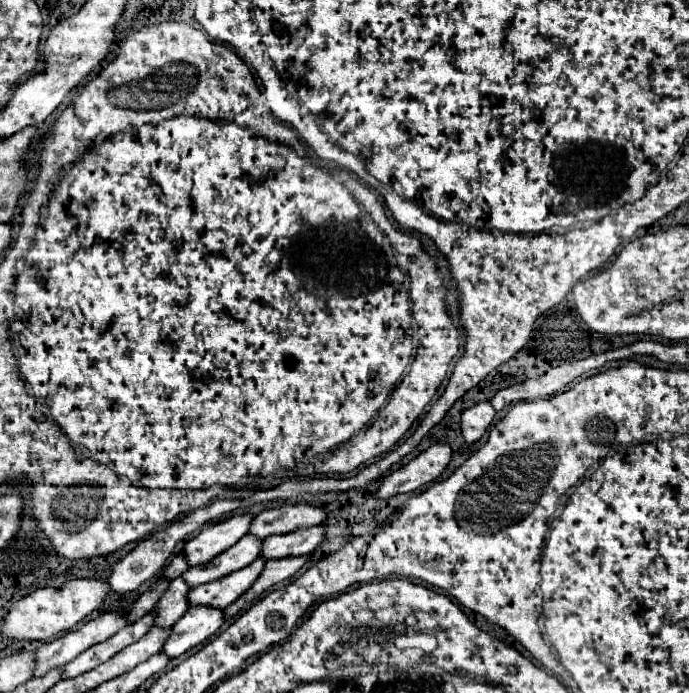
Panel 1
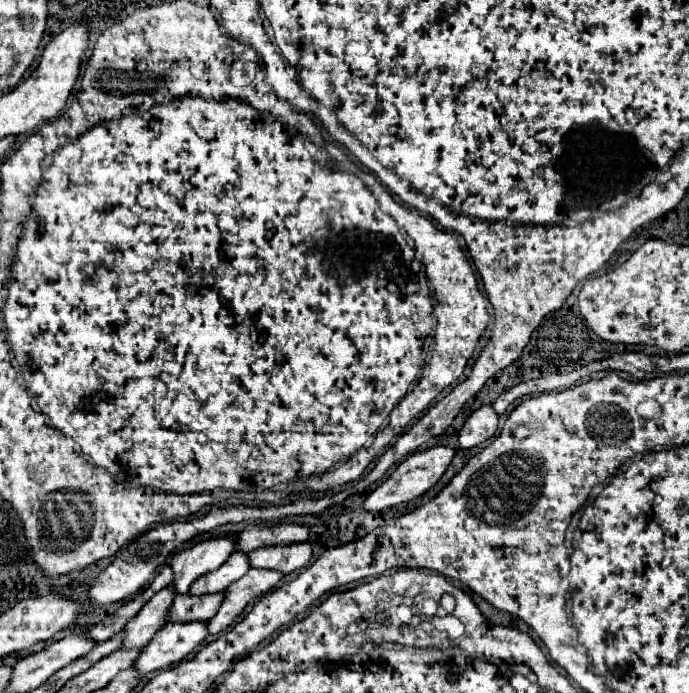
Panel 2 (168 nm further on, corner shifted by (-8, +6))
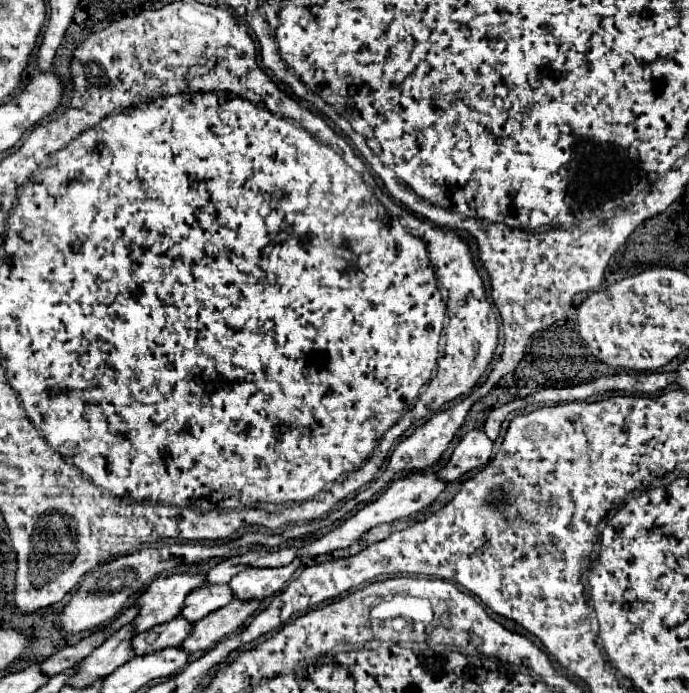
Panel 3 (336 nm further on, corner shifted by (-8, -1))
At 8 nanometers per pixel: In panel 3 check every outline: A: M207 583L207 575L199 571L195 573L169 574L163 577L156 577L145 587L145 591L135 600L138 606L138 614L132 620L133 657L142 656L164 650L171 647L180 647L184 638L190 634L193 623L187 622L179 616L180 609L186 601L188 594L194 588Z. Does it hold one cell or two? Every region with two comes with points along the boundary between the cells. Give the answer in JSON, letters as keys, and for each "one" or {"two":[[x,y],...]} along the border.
{"A":{"two":[[178,616],[155,625],[133,635]]}}

